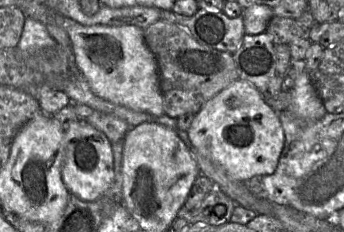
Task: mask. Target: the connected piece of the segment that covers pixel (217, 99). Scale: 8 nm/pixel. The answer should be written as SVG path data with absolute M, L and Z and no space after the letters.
M238 79L211 98L187 130L194 147L220 164L236 180L275 172L284 147L285 135L279 113L268 106L258 89Z

